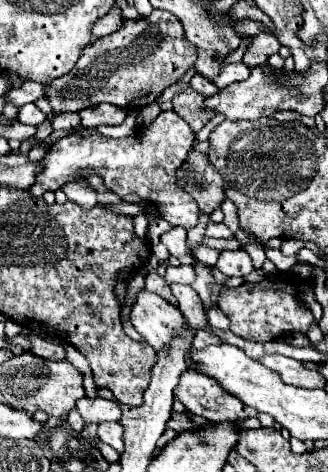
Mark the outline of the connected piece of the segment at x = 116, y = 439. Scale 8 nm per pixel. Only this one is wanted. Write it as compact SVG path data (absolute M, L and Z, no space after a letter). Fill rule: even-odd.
M110 421L100 423L100 425L98 425L98 437L100 437L100 441L108 443L110 447L114 447L118 453L124 451L124 441L122 441L120 423L116 423L116 425L112 425Z

